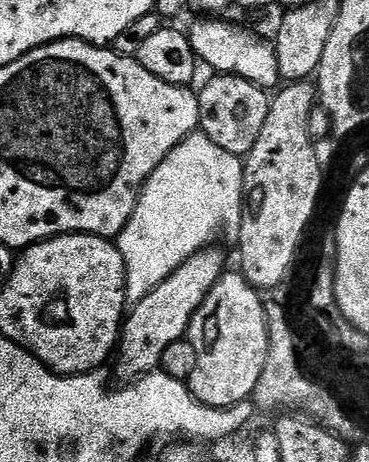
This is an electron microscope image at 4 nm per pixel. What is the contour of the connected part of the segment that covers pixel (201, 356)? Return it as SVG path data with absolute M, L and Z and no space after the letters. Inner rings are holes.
M227 271L207 292L201 307L193 315L189 339L196 352L196 363L189 378L189 388L201 403L230 409L254 394L271 342L267 330L267 305L259 297L262 297L260 290L253 288L242 273Z

